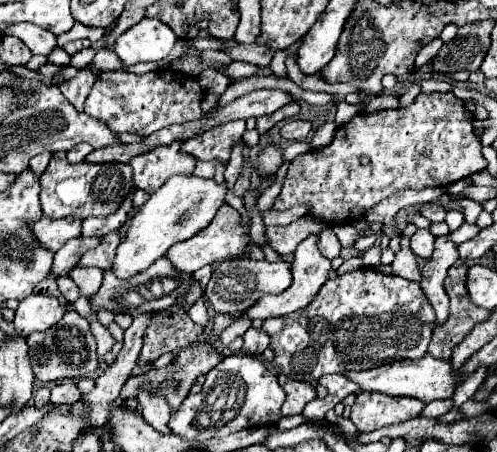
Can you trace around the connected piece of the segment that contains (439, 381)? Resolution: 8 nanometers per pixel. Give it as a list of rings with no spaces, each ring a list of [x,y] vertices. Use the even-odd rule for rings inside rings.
[[[426,354],[420,360],[400,360],[392,364],[382,364],[372,370],[350,372],[344,376],[354,380],[364,392],[380,392],[386,396],[410,396],[422,402],[432,402],[438,398],[450,398],[454,394],[454,382],[458,378],[458,370],[452,370],[448,360],[438,360]]]

